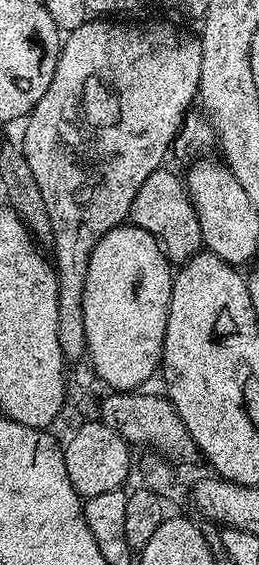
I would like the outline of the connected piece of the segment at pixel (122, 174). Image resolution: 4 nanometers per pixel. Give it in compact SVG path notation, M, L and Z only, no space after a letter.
M87 20L80 24L74 31L65 35L64 41L58 51L58 63L56 72L52 76L52 84L48 84L48 92L40 96L25 119L26 131L22 134L20 149L22 155L28 160L28 168L32 168L32 180L36 180L36 188L40 188L40 196L44 200L44 208L48 208L48 216L52 224L52 265L54 273L58 276L58 307L56 308L56 336L60 340L60 352L66 358L67 363L74 364L87 357L86 337L84 336L84 284L88 274L88 260L92 248L108 231L123 225L129 219L132 200L136 200L136 192L140 192L144 180L152 176L163 165L166 153L171 153L176 139L191 113L190 105L195 105L198 98L198 85L200 84L200 56L202 55L202 43L197 37L194 38L186 30L177 30L169 26L169 21L154 20L158 22L146 22L143 26L121 26L118 20Z

